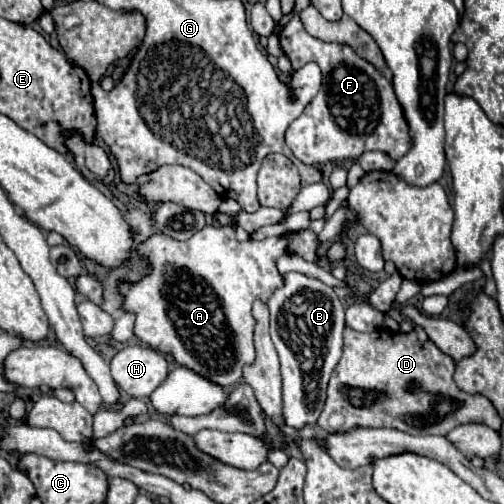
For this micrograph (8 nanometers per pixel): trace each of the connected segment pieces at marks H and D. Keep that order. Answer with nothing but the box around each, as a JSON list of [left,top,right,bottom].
[[111,345,169,399],[319,327,501,435]]

